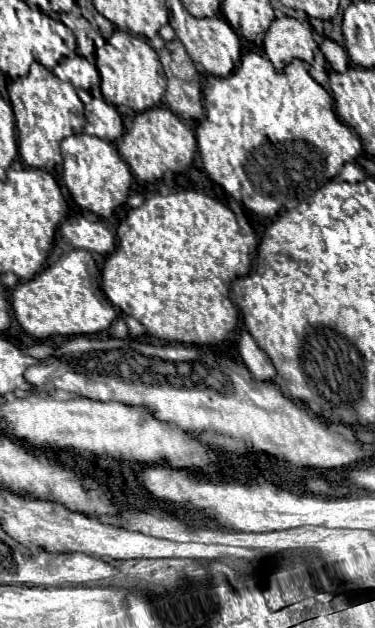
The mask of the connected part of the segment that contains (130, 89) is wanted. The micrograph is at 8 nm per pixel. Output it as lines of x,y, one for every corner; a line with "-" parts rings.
117,30
105,46
96,49
96,57
96,67
101,77
100,90
107,102
113,102
115,106
123,104
135,112
161,104
167,80
157,52
143,38

